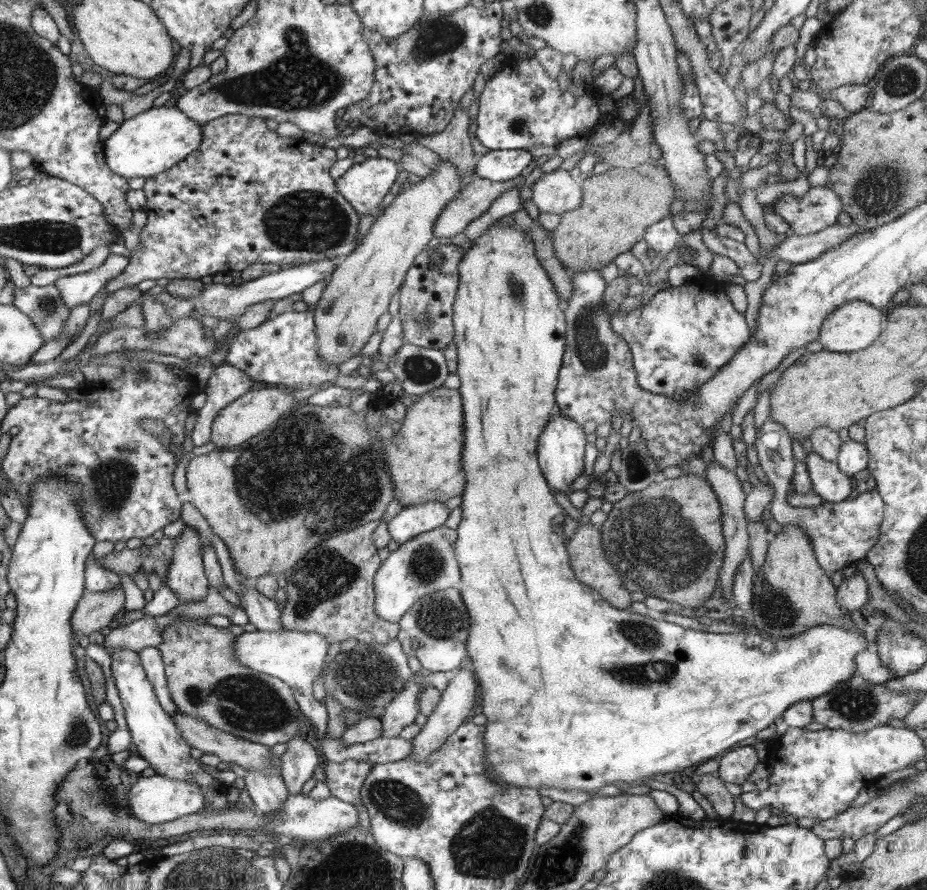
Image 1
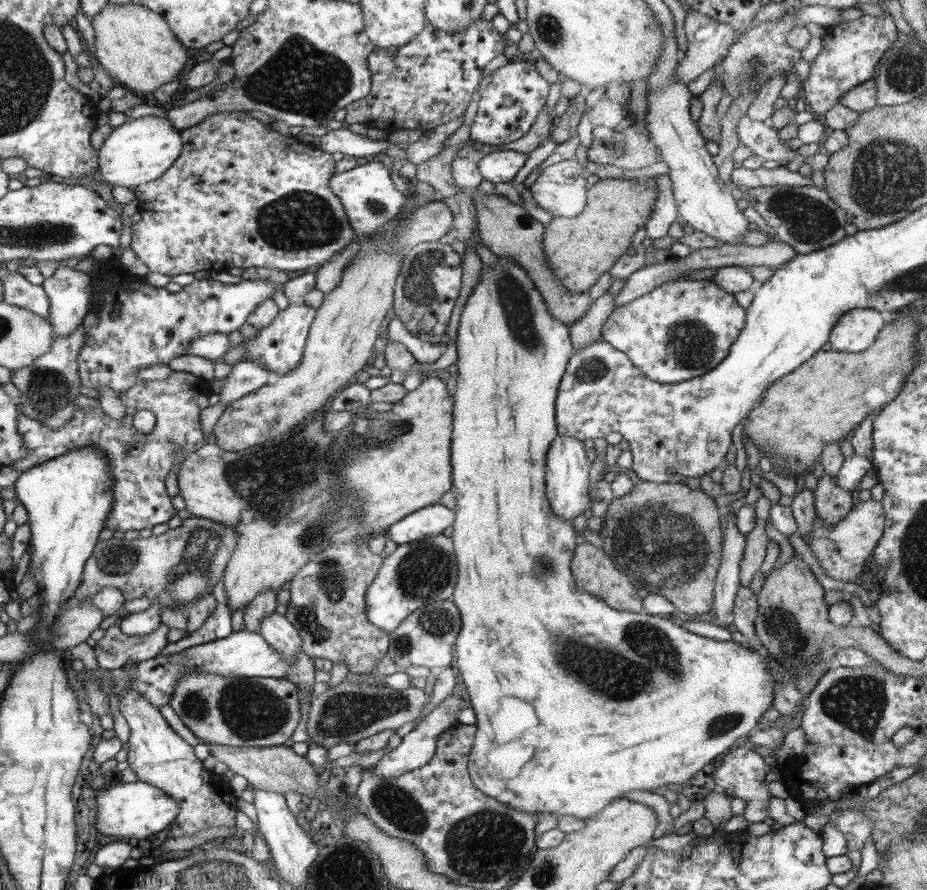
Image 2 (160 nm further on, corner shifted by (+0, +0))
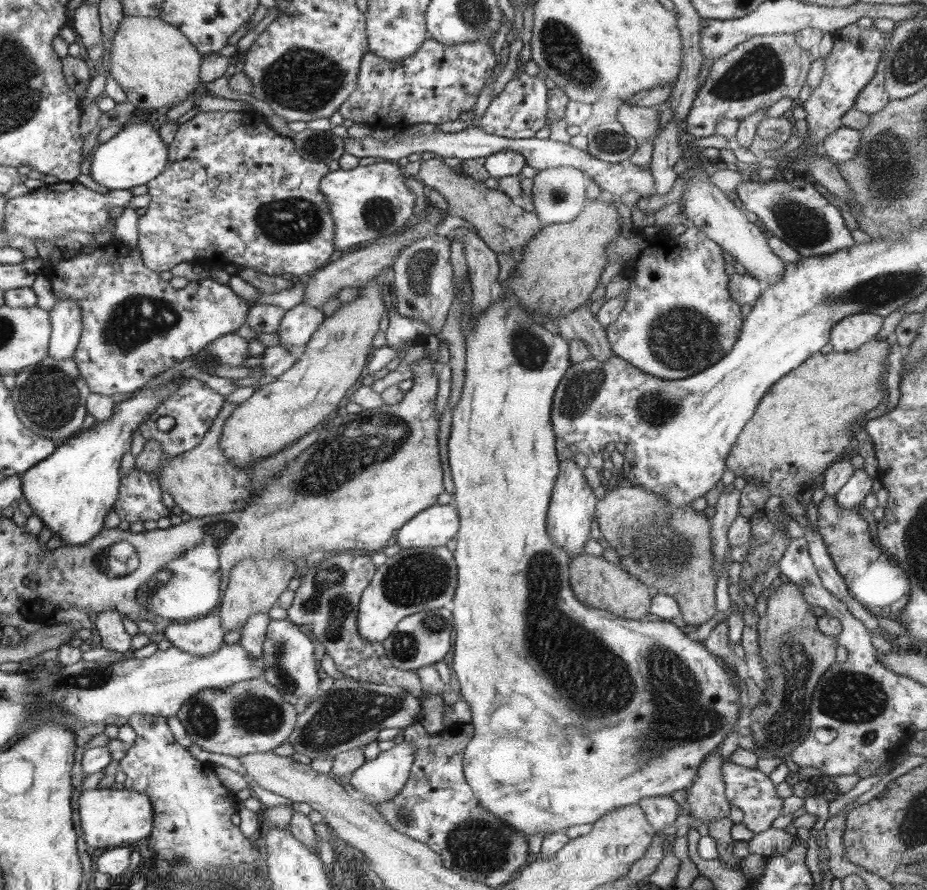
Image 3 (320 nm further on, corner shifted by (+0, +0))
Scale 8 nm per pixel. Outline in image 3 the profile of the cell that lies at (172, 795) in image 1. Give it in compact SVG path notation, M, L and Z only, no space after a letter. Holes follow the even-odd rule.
M89 789L78 796L83 838L92 848L124 847L124 844L146 838L153 830L153 803L143 792L126 789Z

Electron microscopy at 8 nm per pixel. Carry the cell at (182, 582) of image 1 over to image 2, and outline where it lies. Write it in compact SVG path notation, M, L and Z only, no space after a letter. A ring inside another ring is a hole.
M208 593L192 605L176 606L174 609L172 606L164 606L164 609L161 609L161 622L168 629L188 631L188 634L192 634L206 623L208 617L216 611L216 607L217 599Z

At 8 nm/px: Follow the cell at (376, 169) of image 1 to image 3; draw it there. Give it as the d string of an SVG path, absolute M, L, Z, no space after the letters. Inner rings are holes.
M384 160L370 166L359 165L352 170L340 169L326 174L321 181L321 192L336 222L336 251L344 254L360 242L372 244L374 240L392 237L407 228L416 200L414 192L404 182L402 170L392 161Z

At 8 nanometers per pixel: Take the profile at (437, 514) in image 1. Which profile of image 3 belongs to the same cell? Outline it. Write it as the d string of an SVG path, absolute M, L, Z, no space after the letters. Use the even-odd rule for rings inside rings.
M453 503L432 505L397 530L397 544L402 549L444 546L459 532L458 515Z

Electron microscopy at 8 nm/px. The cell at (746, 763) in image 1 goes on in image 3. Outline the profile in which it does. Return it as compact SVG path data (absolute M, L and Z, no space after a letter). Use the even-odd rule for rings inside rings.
M730 760L726 761L722 768L723 779L726 783L726 798L731 806L738 806L744 813L741 823L755 834L768 830L772 822L782 815L783 798L778 796L776 784L757 768L744 767Z

